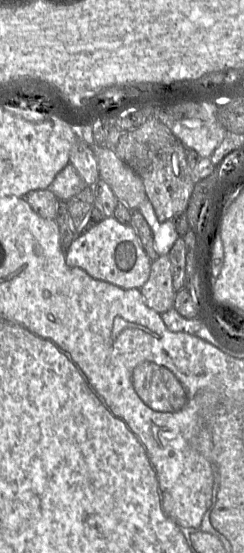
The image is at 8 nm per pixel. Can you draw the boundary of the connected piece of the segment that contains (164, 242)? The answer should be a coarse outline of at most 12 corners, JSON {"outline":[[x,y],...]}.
{"outline":[[148,199],[139,212],[147,221],[159,256],[179,238],[171,220],[160,222]]}

